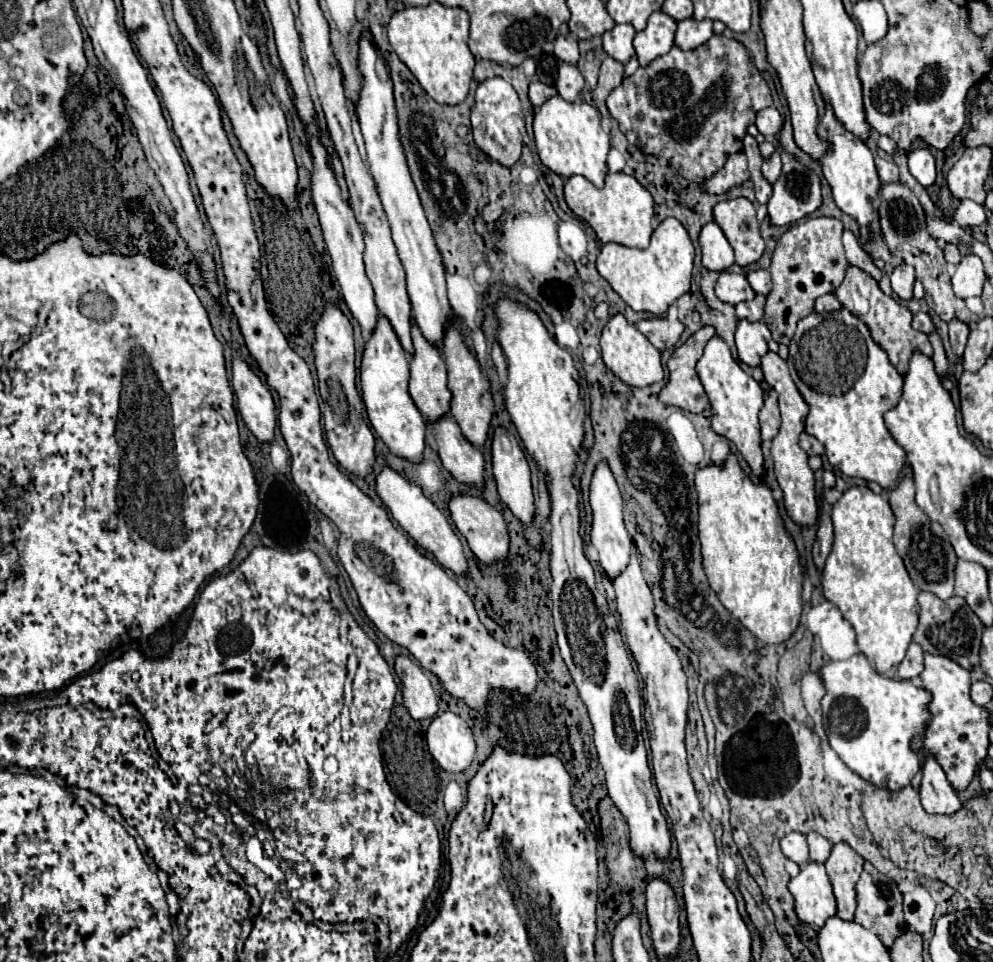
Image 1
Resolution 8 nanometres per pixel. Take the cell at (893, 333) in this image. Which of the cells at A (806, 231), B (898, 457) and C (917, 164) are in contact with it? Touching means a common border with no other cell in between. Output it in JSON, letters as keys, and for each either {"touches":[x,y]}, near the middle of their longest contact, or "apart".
{"A":{"touches":[843,279]},"B":{"touches":[873,340]},"C":"apart"}

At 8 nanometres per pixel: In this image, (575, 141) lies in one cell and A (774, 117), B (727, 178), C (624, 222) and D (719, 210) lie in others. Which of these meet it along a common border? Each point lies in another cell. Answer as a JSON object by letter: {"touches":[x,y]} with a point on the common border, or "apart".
{"A":"apart","B":"apart","C":{"touches":[588,179]},"D":"apart"}

